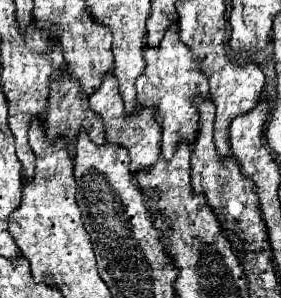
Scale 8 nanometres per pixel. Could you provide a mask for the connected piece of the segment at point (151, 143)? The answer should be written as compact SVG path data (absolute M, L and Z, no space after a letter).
M111 72L105 76L101 88L93 96L89 96L89 108L97 112L97 116L101 116L103 126L105 126L105 140L109 144L119 144L127 148L129 168L133 174L139 170L149 170L157 162L159 152L161 152L161 128L153 120L153 112L149 108L135 108L135 112L127 116L123 110L123 100L119 96L117 80L111 76Z

